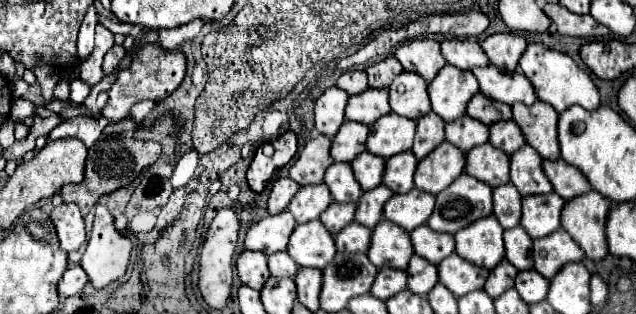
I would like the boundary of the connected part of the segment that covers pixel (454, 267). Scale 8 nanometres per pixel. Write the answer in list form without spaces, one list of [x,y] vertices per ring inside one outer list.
[[[455,252],[447,256],[439,266],[439,282],[447,286],[457,298],[463,294],[469,294],[473,290],[483,290],[483,284],[489,276],[487,268],[479,268],[475,264],[469,264],[467,260],[459,258]]]

